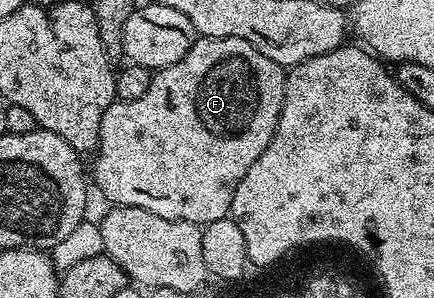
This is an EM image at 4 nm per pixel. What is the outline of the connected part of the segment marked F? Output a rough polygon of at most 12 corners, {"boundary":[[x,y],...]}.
{"boundary":[[201,36],[117,100],[92,183],[206,226],[275,134],[286,69]]}

